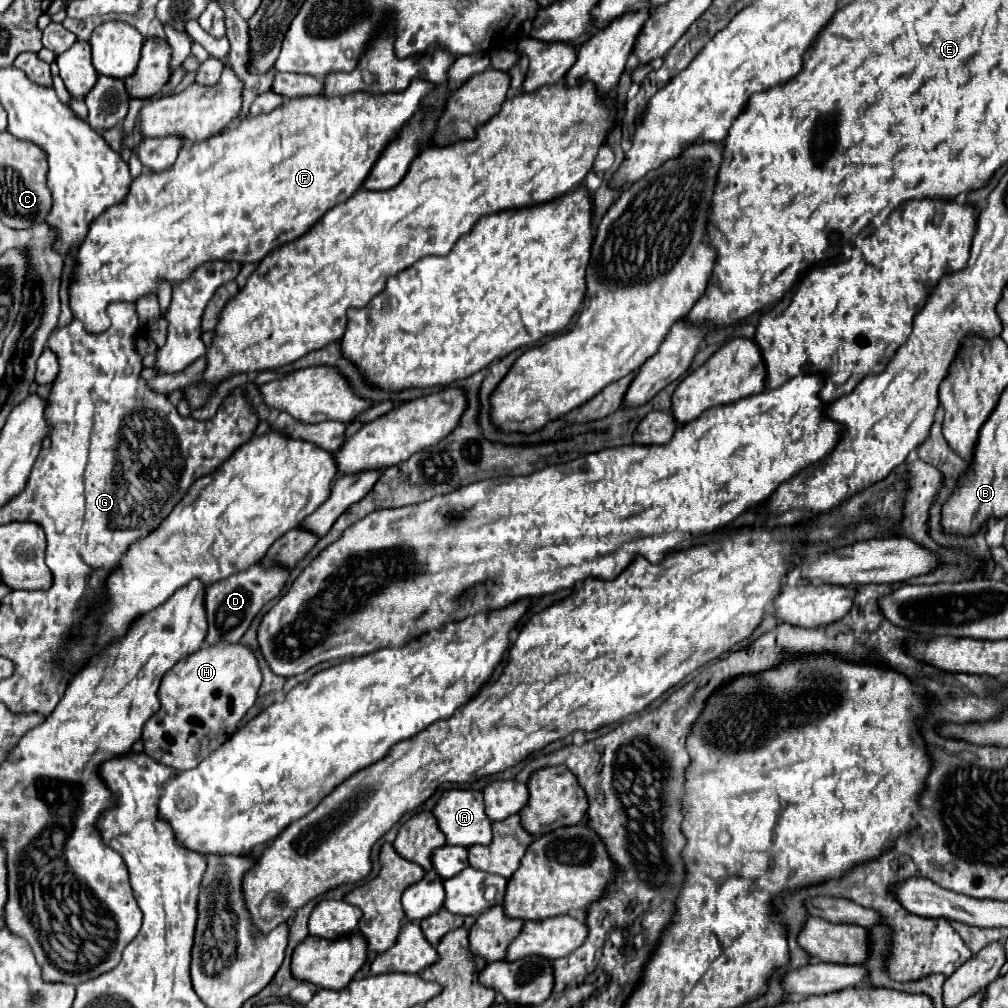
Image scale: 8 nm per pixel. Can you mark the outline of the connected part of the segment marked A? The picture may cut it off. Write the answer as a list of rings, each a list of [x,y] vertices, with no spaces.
[[[447,790],[433,810],[439,828],[447,836],[447,844],[487,846],[491,842],[491,820],[485,816],[483,792]]]

